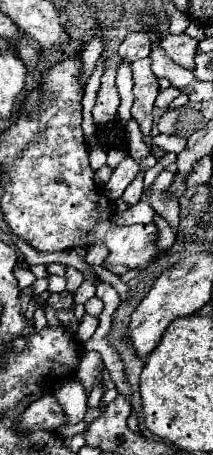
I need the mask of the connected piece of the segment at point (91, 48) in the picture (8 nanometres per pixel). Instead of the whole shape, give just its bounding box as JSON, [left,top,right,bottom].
[79,30,103,88]

